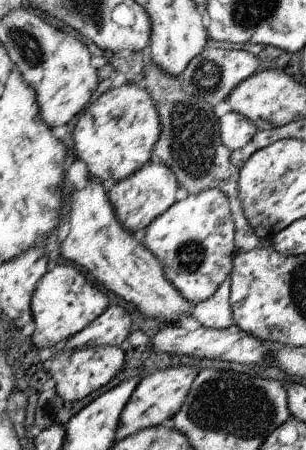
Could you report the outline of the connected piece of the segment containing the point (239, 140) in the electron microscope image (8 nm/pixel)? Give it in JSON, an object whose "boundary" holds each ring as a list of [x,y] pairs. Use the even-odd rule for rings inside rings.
{"boundary":[[[234,111],[222,116],[218,120],[218,126],[221,141],[229,151],[243,149],[258,133],[253,122]]]}

